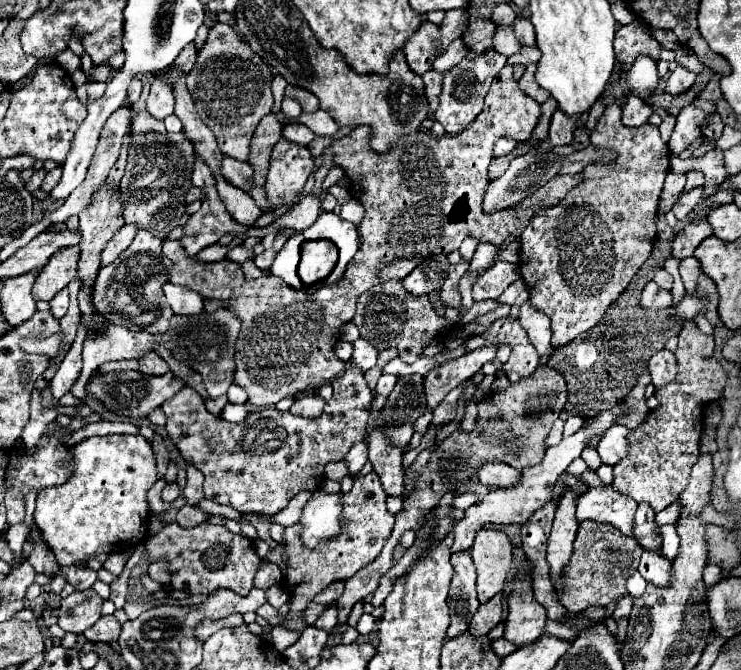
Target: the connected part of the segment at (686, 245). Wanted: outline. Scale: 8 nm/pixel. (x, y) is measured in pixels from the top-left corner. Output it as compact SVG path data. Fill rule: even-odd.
M701 217L695 223L689 223L681 233L675 235L675 241L673 241L673 257L677 257L677 259L691 257L693 251L697 249L697 245L705 237L709 237L711 233L713 233L713 229L707 223L707 217Z

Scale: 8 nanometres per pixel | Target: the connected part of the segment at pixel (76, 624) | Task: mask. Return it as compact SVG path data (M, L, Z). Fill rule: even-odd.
M93 589L71 593L69 597L61 599L59 627L69 633L83 633L99 621L101 603L103 599Z

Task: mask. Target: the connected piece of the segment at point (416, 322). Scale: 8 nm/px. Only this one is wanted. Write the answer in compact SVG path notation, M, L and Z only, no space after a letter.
M385 281L385 283L379 283L379 285L371 287L369 291L365 291L359 297L357 313L353 317L353 323L359 327L361 337L365 341L369 341L379 353L385 351L385 349L395 347L399 351L401 361L415 363L417 359L423 357L423 351L431 341L435 341L435 339L443 341L443 337L447 339L449 333L457 333L463 339L473 337L473 335L481 335L489 329L489 325L495 319L505 317L505 315L509 315L509 305L501 305L495 311L491 311L487 315L481 315L481 321L477 319L473 323L455 327L447 321L445 315L437 313L437 309L433 307L433 303L429 301L427 295L421 295L421 297L411 295L409 291L405 291L403 281Z

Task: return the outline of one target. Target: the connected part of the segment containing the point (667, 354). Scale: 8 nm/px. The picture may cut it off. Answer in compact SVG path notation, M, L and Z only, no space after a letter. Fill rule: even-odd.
M661 349L657 351L651 359L649 359L649 371L651 371L651 381L657 387L663 387L665 383L673 381L673 375L677 373L677 363L675 363L675 355L669 349Z

